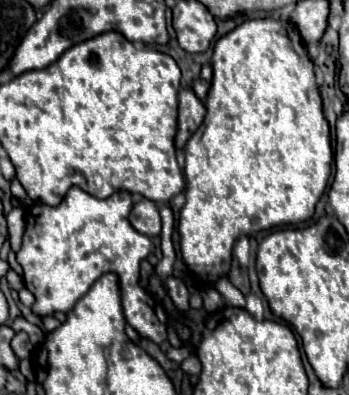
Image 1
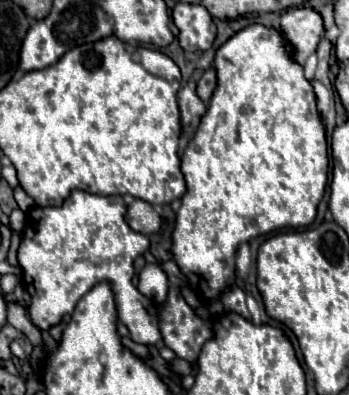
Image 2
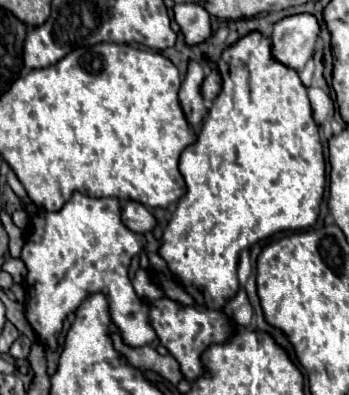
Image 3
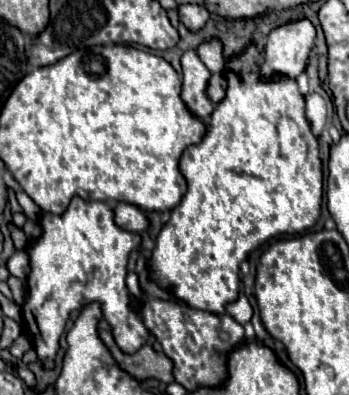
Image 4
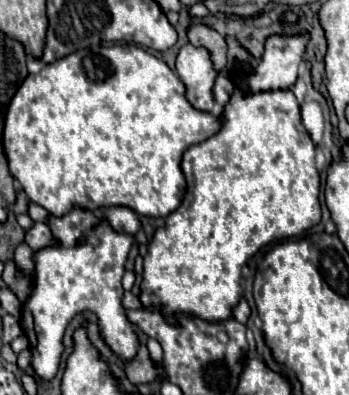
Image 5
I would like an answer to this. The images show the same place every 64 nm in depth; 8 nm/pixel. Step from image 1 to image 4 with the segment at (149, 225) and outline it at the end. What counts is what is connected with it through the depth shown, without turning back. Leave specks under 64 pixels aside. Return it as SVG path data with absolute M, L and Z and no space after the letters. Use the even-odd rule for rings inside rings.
M116 202L116 204L112 204L112 212L114 212L116 224L120 228L124 228L126 232L142 232L148 228L148 220L146 220L144 212L132 204Z

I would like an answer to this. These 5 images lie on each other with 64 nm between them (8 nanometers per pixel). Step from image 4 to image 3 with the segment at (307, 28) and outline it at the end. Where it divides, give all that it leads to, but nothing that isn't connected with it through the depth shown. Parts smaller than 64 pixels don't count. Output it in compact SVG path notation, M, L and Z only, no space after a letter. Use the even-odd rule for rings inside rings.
M296 14L274 24L270 34L272 58L294 72L302 72L314 52L320 26L312 14Z

